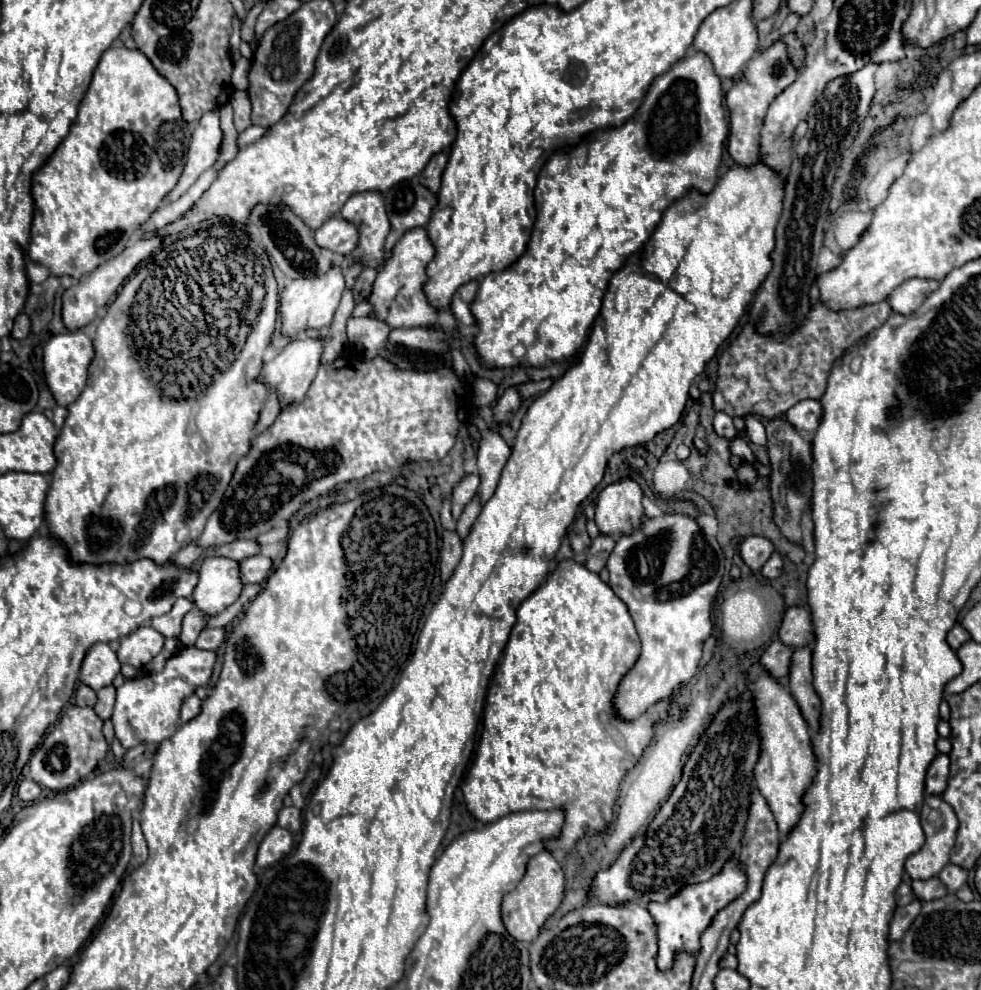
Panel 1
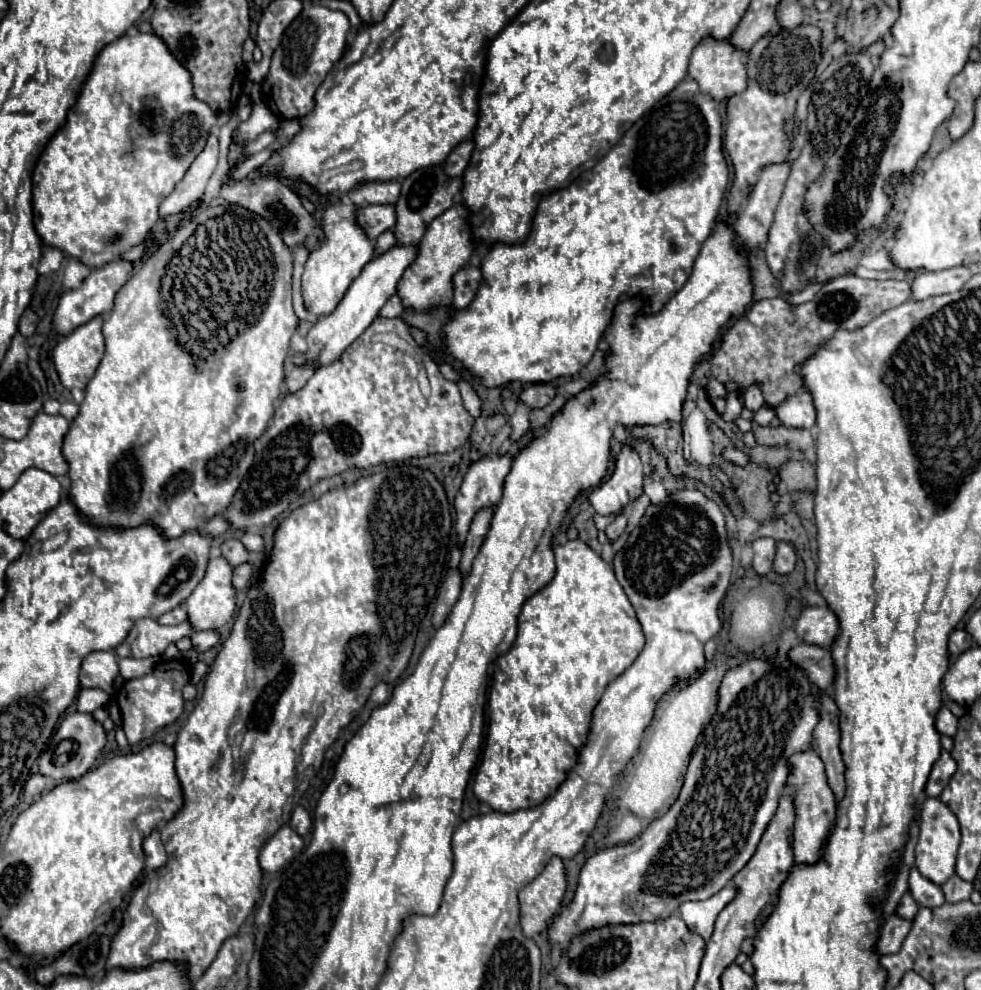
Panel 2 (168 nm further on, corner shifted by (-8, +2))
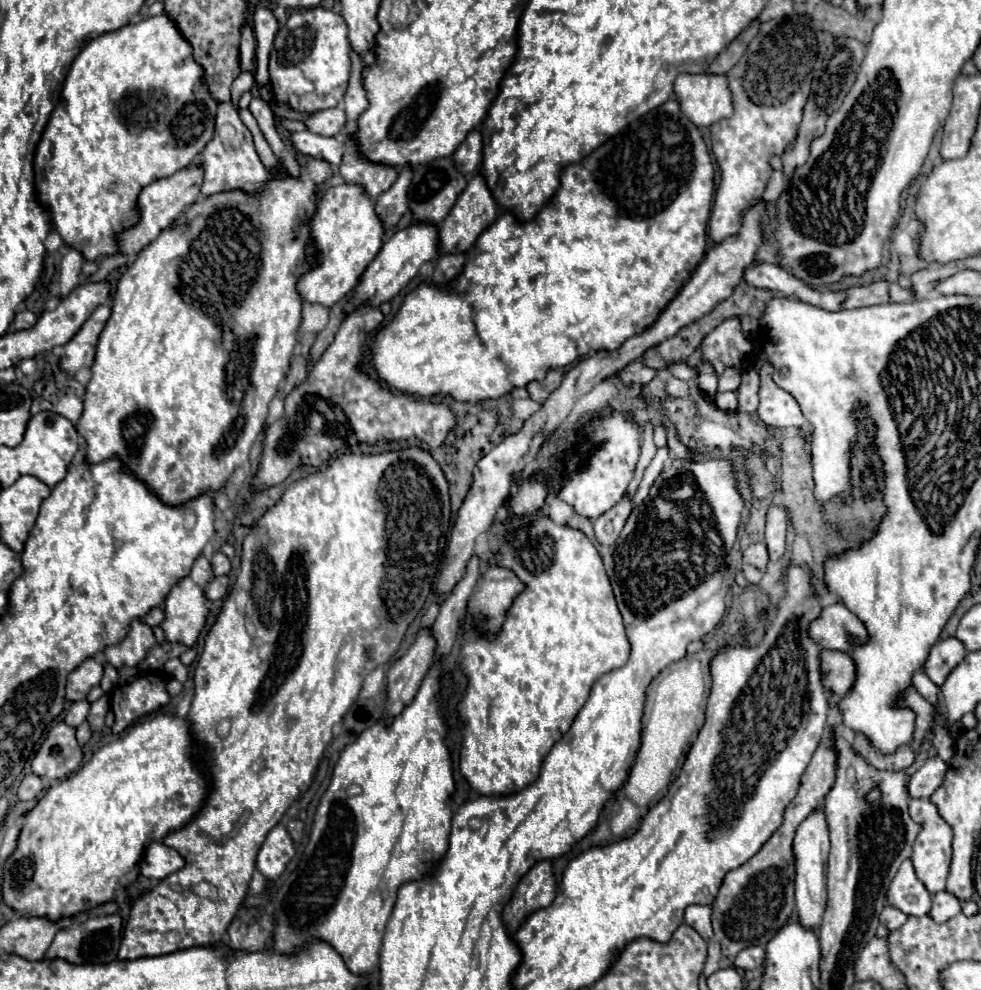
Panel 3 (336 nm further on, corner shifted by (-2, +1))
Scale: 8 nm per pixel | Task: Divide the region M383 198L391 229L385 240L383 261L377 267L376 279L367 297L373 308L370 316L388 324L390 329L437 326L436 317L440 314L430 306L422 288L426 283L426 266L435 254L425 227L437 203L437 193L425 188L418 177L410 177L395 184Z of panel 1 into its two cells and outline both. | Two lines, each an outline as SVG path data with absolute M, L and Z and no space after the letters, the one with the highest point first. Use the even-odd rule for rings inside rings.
M410 177L395 184L383 198L391 227L384 245L385 259L404 233L428 225L437 203L437 193L425 188L418 177Z
M425 227L413 228L394 245L389 257L377 267L376 279L372 283L368 303L373 308L371 317L381 320L393 328L433 327L439 324L440 314L430 306L422 285L426 283L426 266L432 261L435 250Z

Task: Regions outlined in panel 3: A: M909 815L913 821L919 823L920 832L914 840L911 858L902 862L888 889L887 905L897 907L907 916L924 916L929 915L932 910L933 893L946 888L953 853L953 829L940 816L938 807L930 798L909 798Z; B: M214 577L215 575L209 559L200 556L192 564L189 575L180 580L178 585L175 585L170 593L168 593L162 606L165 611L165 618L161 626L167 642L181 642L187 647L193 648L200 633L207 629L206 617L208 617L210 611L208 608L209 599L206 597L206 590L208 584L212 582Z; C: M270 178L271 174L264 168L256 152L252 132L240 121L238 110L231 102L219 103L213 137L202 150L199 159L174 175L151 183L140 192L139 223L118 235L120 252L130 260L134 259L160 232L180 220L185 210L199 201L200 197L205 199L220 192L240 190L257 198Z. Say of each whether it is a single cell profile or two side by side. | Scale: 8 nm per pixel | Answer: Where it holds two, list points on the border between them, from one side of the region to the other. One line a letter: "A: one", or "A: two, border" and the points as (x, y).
A: two, border (911, 858), (915, 876), (932, 894)
B: one
C: two, border (199, 157), (203, 169), (203, 181), (200, 188), (201, 196)

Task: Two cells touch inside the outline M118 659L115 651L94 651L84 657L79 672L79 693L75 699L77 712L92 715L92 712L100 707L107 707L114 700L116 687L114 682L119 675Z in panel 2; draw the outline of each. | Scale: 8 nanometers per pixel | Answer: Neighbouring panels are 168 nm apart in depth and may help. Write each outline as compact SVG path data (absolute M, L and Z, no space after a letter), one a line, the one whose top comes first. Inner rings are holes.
M94 651L84 657L79 672L79 689L98 688L114 694L114 682L119 675L115 651Z
M98 688L79 689L75 699L77 712L92 715L100 707L107 707L114 700L114 694Z

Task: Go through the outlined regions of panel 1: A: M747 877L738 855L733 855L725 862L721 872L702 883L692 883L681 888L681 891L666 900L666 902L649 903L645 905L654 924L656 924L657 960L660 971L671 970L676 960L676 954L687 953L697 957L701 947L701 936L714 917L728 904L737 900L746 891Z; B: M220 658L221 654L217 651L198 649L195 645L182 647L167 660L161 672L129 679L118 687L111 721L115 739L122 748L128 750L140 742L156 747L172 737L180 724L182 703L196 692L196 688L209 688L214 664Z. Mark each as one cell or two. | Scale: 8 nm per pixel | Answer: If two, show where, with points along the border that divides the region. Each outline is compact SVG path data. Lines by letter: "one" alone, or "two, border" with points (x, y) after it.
A: one
B: one

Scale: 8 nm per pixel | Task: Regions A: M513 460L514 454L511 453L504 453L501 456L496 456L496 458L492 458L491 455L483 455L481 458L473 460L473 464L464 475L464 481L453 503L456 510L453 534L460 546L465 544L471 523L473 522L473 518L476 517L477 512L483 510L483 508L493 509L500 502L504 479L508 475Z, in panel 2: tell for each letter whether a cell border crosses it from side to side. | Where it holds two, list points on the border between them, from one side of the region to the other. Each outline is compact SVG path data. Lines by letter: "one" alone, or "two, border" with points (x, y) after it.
A: one

